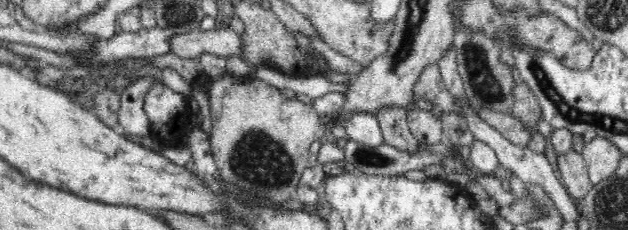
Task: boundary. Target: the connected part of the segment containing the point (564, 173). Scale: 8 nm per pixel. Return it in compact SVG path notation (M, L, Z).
M572 148L557 156L557 165L567 193L577 201L583 199L592 187L584 156Z

